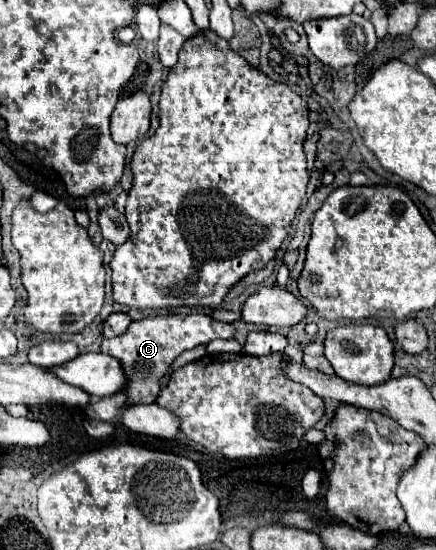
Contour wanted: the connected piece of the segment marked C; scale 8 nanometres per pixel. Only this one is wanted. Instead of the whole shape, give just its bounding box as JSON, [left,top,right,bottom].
[100,312,236,404]

